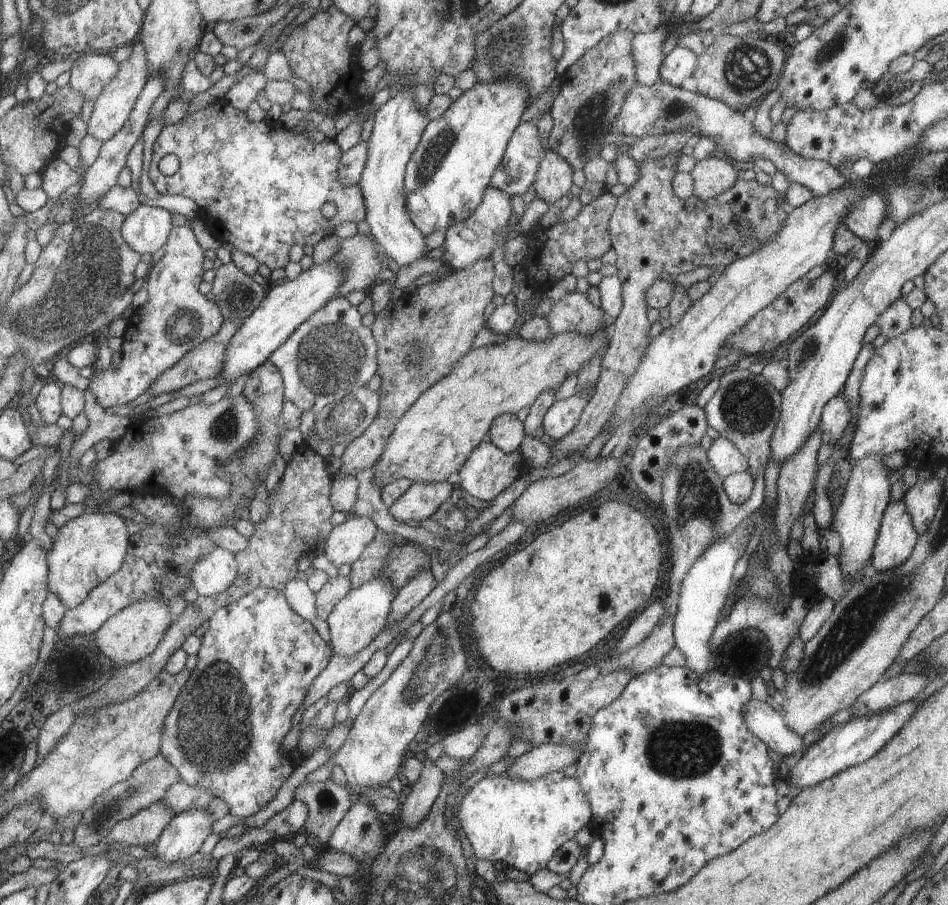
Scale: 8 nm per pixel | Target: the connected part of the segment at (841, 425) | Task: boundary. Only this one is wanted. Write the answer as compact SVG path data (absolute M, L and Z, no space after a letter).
M844 395L834 396L832 400L829 400L828 406L821 412L819 429L822 432L822 440L834 447L848 428L850 420L852 420L850 404L844 400Z

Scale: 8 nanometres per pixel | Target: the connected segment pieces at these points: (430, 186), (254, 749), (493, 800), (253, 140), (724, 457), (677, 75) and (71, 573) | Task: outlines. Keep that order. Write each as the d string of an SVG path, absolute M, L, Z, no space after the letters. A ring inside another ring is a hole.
M520 78L512 80L496 80L496 82L479 82L464 91L450 105L450 108L440 118L429 121L421 135L421 142L417 150L413 152L405 170L404 192L408 201L408 209L413 223L421 229L425 236L441 228L450 228L456 222L464 222L468 216L472 216L482 196L492 184L493 175L497 168L504 162L505 151L508 150L510 139L514 131L521 126L520 116L528 108L533 94L530 88Z
M258 587L248 595L243 596L240 600L228 604L228 606L219 608L212 618L208 619L208 629L201 637L201 647L197 652L198 662L196 667L186 675L186 684L178 695L178 704L174 704L174 708L170 711L170 720L166 720L166 736L162 736L161 753L168 759L170 764L176 766L181 782L204 790L210 790L214 797L222 798L228 805L229 813L238 818L250 818L256 814L265 804L268 804L275 796L280 786L288 780L288 776L295 769L292 766L292 759L289 754L282 750L282 740L284 736L290 732L292 726L292 716L294 712L300 708L302 700L309 692L309 688L316 678L329 666L332 659L332 648L330 645L316 632L314 625L305 618L298 616L296 612L288 606L285 594L271 588Z
M556 771L536 780L514 780L508 772L492 777L484 777L472 788L464 790L455 809L456 825L463 829L469 839L477 859L503 862L508 868L526 872L532 876L535 872L546 869L552 854L574 834L591 822L592 806L576 776L568 777L564 771Z
M220 99L160 132L152 144L149 178L161 195L178 194L194 200L198 208L206 212L206 226L220 242L230 242L235 249L256 258L271 271L284 268L284 264L290 262L288 252L294 244L314 246L332 234L338 224L362 222L368 214L361 185L342 184L340 166L344 153L337 141L326 139L316 144L309 136L306 131L296 134L272 119L250 122L244 111ZM166 154L178 156L179 168L173 176L164 176L158 169L158 162ZM326 202L333 202L337 207L337 213L330 219L321 211Z
M718 437L713 440L708 450L710 464L716 469L718 476L727 476L743 473L749 468L749 459L745 453L738 450L731 440Z
M681 46L673 48L664 55L659 72L661 80L674 86L682 86L684 80L695 73L697 60L696 54L691 49Z
M107 509L104 512L85 512L70 519L58 528L58 536L52 540L52 550L47 552L49 593L56 594L69 609L84 603L93 588L120 570L132 542L130 536L126 517Z

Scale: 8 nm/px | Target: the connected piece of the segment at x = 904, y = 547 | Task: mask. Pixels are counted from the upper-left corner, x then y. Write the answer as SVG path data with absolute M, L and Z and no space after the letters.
M902 499L892 502L881 520L870 570L888 572L892 568L901 567L913 554L919 538L913 517L906 505L902 504Z

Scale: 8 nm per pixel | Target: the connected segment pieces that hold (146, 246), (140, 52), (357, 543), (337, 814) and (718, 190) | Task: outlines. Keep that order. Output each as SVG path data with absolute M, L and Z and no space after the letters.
M140 205L125 216L121 232L134 252L153 254L172 234L172 214L162 207Z
M142 42L132 45L132 47L133 50L128 60L118 64L120 66L118 74L104 86L102 94L96 98L93 113L87 122L87 132L102 142L110 140L124 126L150 76L150 68L148 68L148 60L146 60Z
M366 517L350 518L333 528L332 534L327 536L325 555L334 566L352 566L364 548L374 540L379 528Z
M327 779L318 782L303 782L296 787L294 791L295 800L302 800L308 809L309 831L316 835L318 842L321 844L320 848L315 848L317 851L324 850L329 842L329 838L333 835L338 824L348 814L353 802L350 801L350 792L342 784L336 784L334 780Z
M715 156L699 160L691 171L694 195L708 200L728 192L736 182L738 171L730 162Z

